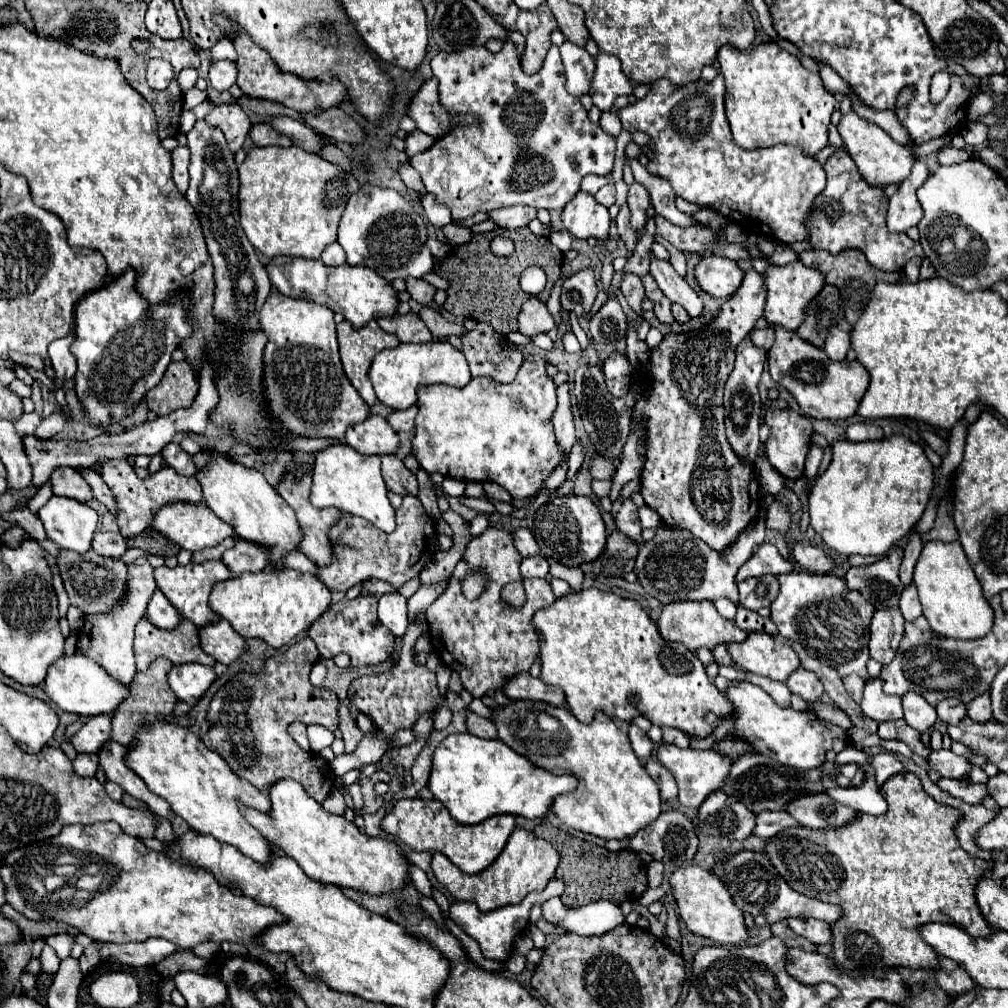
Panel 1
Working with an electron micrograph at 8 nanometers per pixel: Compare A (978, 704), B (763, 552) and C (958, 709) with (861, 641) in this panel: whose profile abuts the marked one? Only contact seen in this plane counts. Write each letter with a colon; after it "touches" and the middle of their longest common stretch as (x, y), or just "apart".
A: apart
B: touches (784, 573)
C: apart

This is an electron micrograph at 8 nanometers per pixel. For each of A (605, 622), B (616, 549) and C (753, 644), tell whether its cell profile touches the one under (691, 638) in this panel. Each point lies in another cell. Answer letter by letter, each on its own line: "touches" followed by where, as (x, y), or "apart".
A: touches (673, 641)
B: apart
C: touches (739, 642)

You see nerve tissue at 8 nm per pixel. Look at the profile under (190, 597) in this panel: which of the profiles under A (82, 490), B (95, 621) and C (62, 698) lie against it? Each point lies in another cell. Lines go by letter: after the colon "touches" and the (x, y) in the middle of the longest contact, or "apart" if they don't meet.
A: apart
B: touches (154, 579)
C: apart

